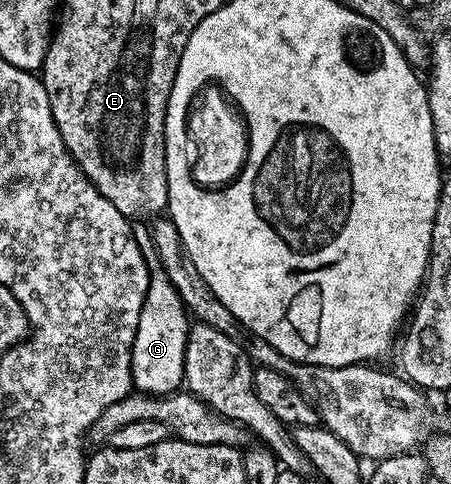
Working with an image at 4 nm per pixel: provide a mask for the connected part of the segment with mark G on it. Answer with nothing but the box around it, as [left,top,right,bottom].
[131,267,191,395]

